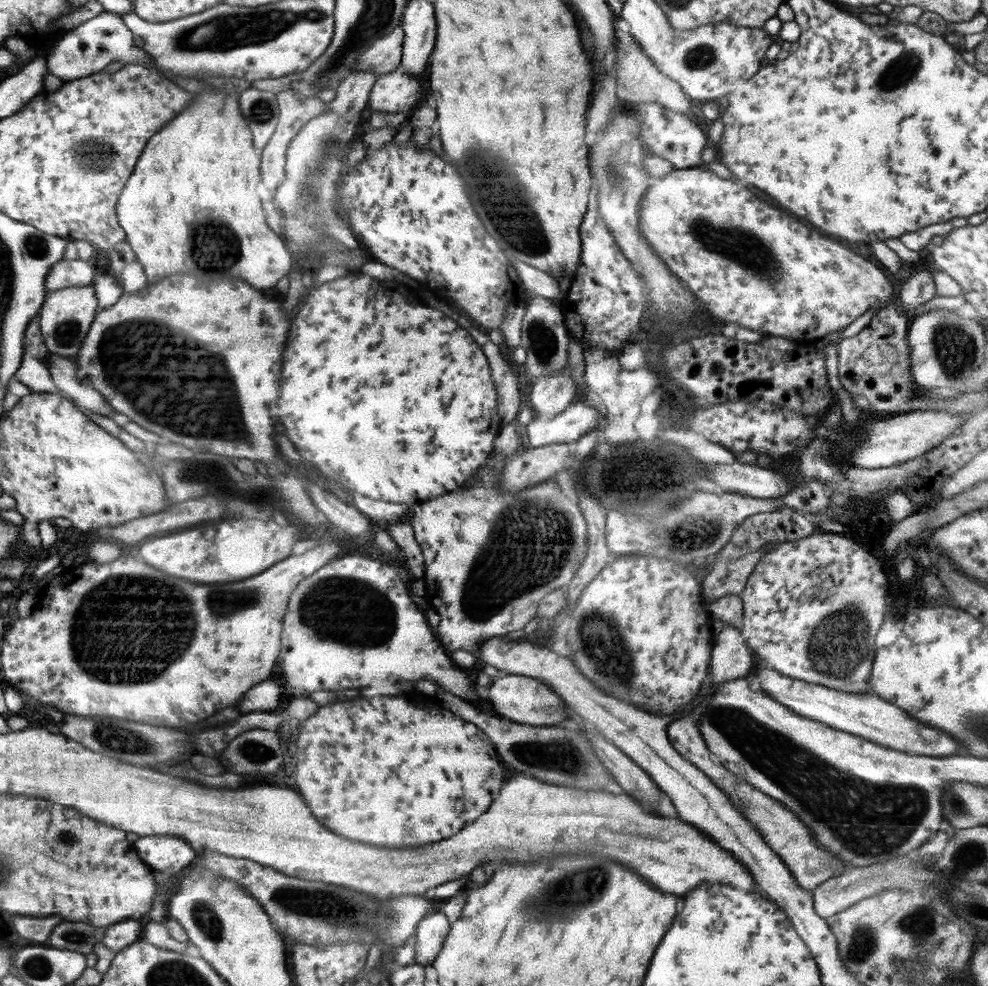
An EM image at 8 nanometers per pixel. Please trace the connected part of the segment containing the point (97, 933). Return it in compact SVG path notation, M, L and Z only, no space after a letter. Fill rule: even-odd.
M63 920L50 934L50 946L58 950L72 950L88 954L104 938L104 928L93 924Z

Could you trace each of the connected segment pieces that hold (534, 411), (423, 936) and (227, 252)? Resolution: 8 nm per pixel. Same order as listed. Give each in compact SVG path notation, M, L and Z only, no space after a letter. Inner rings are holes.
M567 369L534 379L530 390L532 407L524 406L518 413L516 422L527 425L534 417L550 420L574 403L574 396L576 384Z
M442 912L431 913L427 918L422 918L416 929L415 962L431 966L443 947L445 938L450 930L449 920Z
M208 90L196 94L194 102L182 109L166 126L160 128L154 136L147 140L146 146L142 151L141 157L135 164L133 173L127 180L125 187L122 189L118 203L116 205L116 214L119 225L124 229L125 240L131 246L140 264L143 266L148 282L154 284L154 280L160 280L164 276L170 276L174 272L186 272L194 274L198 280L222 280L226 276L238 276L250 282L258 290L271 290L278 280L283 276L291 275L294 272L291 252L286 249L284 240L281 235L274 233L266 224L266 217L262 209L261 196L256 190L256 186L261 182L261 159L253 147L253 136L250 132L246 119L242 116L237 102L237 95L234 92L224 92L224 90Z

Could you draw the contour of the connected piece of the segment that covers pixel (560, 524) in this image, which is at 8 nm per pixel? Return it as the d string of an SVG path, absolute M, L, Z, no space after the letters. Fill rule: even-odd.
M488 463L481 465L481 468L477 470L477 474L470 478L470 487L465 485L458 487L452 492L437 496L436 498L418 503L414 502L411 506L410 516L406 516L406 522L410 523L415 534L415 540L418 544L424 558L424 584L426 586L426 592L423 596L424 600L429 604L429 608L436 611L436 614L440 616L440 623L438 625L438 633L436 636L441 642L441 645L445 648L448 654L460 650L468 650L474 656L478 658L479 646L482 640L486 640L494 637L504 637L508 632L514 632L514 630L522 630L524 626L530 622L533 618L537 617L536 609L538 609L538 603L553 590L557 588L567 587L570 584L574 575L578 573L578 569L586 558L588 553L588 529L587 522L582 516L582 512L578 510L576 504L572 502L562 493L562 490L558 486L558 483L553 479L539 482L538 484L530 485L528 488L518 489L517 491L503 491L499 489L499 473L496 469L493 469ZM464 516L480 516L480 518L486 518L492 526L492 534L490 534L490 540L484 544L484 546L474 546L470 544L468 540L464 540L462 536L462 522L464 522Z

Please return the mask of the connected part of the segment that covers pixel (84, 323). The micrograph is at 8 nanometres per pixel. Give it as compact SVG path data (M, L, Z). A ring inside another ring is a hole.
M91 285L68 287L47 293L38 314L38 324L44 344L50 353L74 358L86 338L90 325L96 316L98 299Z

